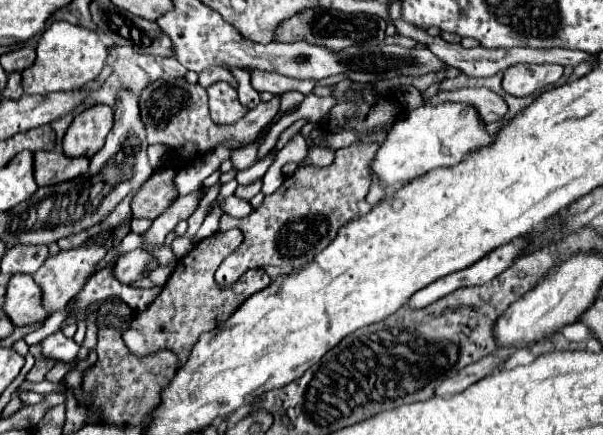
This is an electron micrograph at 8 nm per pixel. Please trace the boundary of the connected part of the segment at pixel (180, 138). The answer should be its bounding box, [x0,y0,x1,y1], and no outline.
[140,77,280,155]

